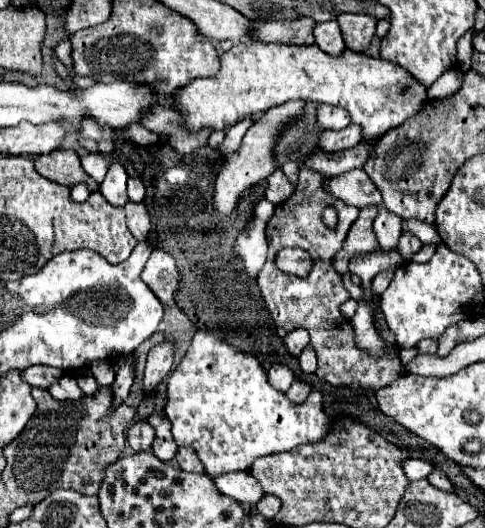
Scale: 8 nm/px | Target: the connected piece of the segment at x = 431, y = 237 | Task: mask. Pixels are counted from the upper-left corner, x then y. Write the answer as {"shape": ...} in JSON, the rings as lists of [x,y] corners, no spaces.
{"shape":[[[402,222],[404,230],[414,230],[414,234],[424,242],[424,244],[438,244],[438,232],[434,230],[434,226],[426,226],[424,222]]]}

